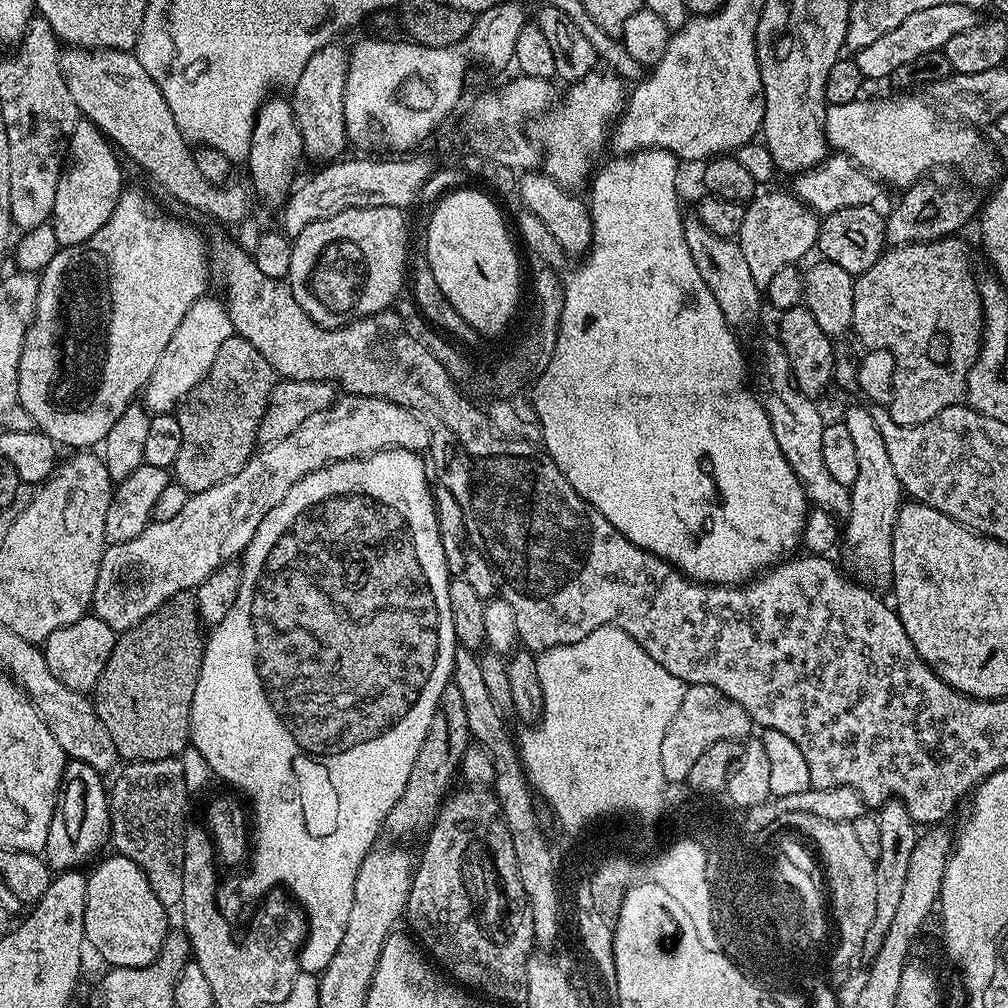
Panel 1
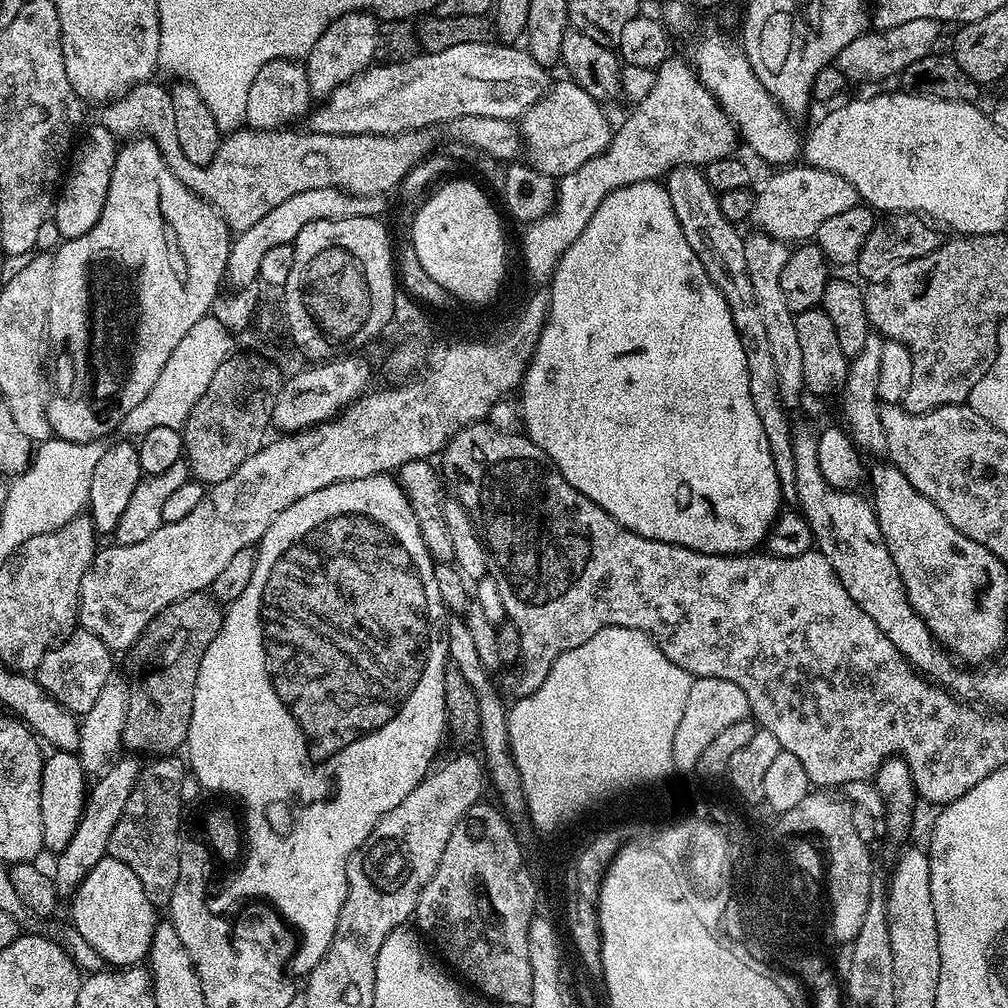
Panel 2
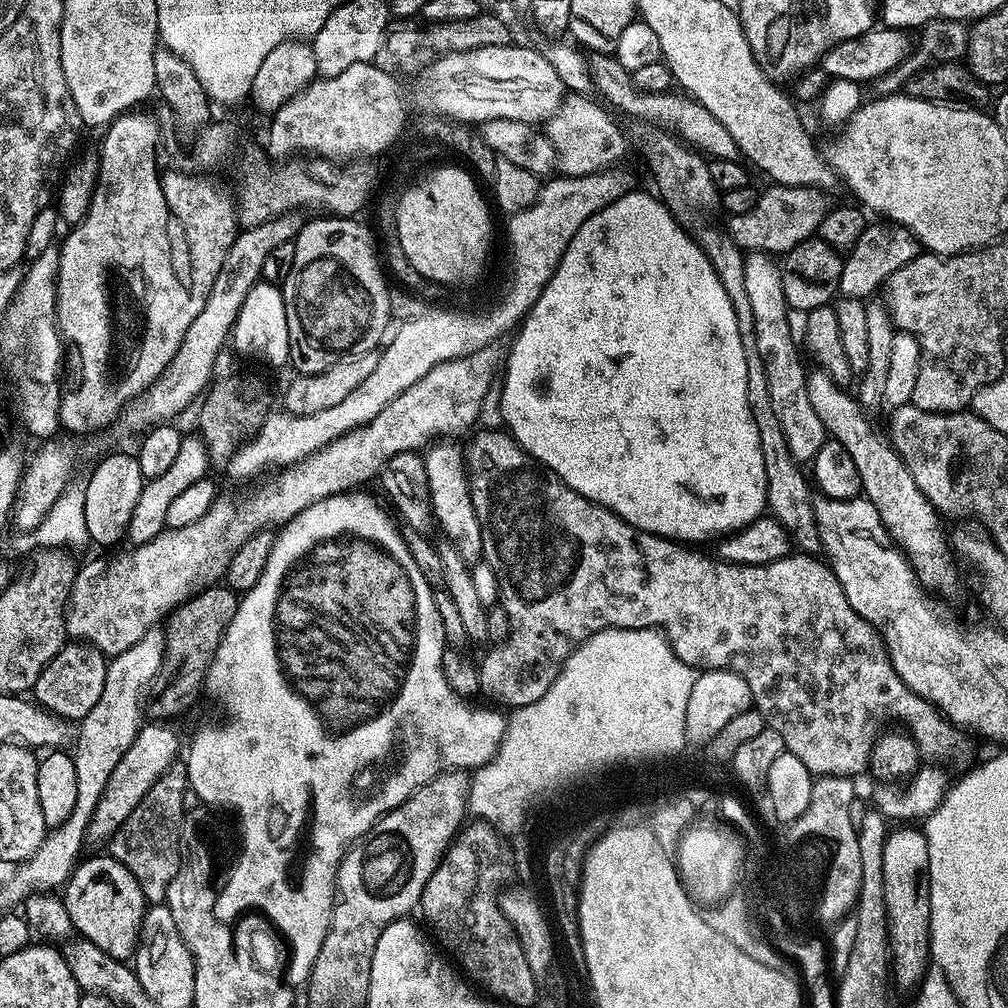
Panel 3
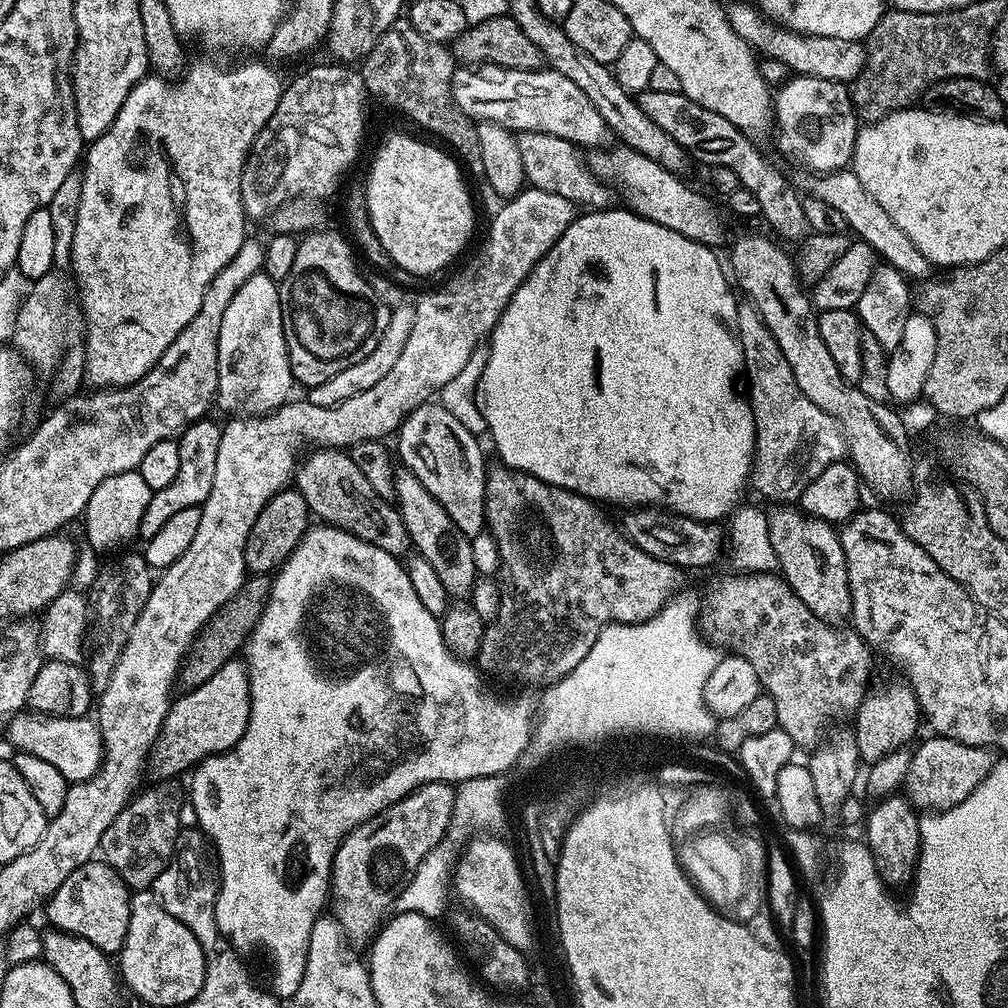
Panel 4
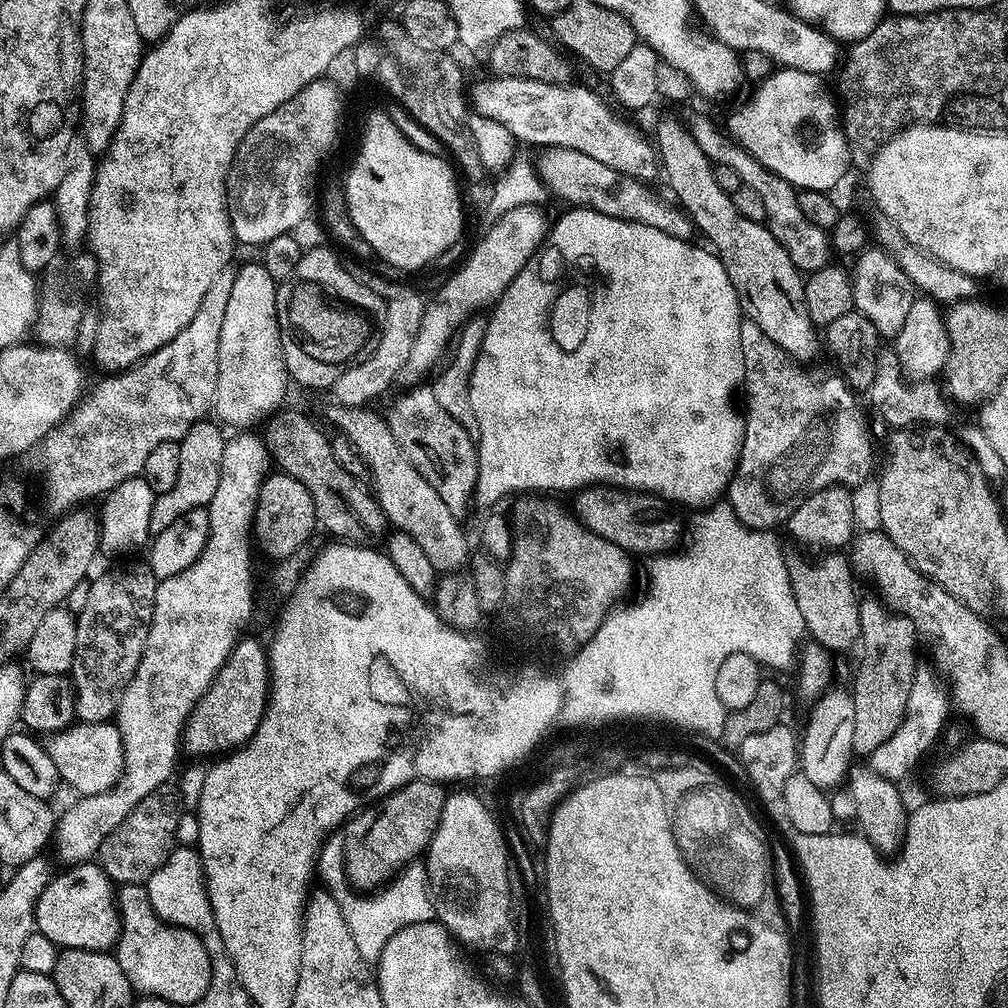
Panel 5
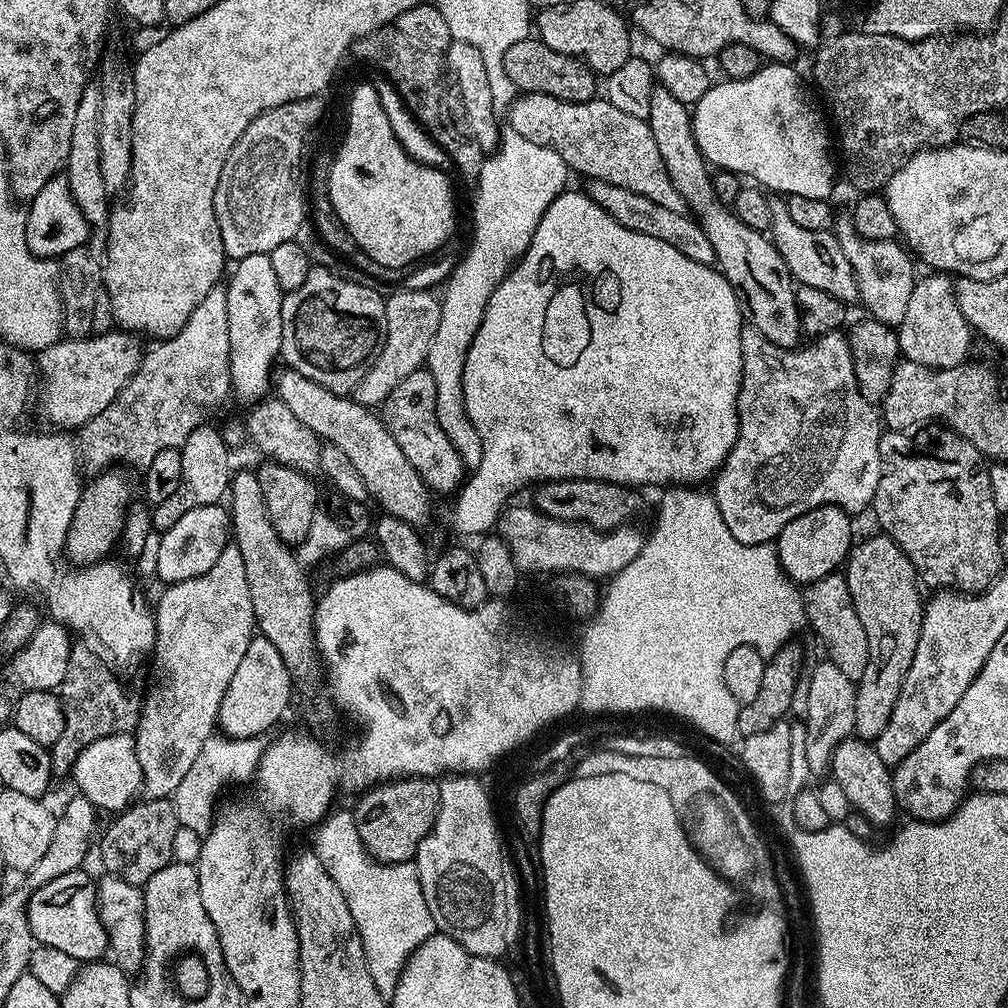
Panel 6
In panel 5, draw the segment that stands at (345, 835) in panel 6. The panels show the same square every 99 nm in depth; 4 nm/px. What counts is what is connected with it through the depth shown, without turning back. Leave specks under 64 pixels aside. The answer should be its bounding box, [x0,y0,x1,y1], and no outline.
[318,835,433,962]

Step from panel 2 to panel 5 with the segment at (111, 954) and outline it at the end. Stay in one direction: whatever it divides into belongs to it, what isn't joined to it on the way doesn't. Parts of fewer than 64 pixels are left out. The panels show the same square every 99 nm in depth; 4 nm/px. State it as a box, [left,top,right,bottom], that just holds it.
[36,862,120,952]

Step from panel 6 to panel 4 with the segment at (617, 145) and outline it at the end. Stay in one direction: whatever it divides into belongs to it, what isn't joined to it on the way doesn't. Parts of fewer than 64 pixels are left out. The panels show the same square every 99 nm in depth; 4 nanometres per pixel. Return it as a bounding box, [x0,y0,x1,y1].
[452,64,606,150]

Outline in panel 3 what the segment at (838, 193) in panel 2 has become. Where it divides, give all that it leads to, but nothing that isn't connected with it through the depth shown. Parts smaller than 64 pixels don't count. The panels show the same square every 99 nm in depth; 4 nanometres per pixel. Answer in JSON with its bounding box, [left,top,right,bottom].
[727,186,826,254]

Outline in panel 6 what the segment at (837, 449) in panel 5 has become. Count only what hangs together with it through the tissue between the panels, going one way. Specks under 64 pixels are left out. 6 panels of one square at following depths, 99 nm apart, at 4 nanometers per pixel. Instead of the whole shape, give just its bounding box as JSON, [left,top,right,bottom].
[710,326,884,545]

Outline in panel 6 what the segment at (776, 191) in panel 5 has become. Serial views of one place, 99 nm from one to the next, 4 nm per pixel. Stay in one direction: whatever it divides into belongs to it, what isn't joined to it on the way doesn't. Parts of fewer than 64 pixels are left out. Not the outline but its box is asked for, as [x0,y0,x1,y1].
[770,199,860,306]

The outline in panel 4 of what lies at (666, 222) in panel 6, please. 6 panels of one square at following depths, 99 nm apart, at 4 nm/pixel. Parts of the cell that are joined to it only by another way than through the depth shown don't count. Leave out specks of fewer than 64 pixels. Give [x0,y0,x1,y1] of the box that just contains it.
[516,132,614,210]

